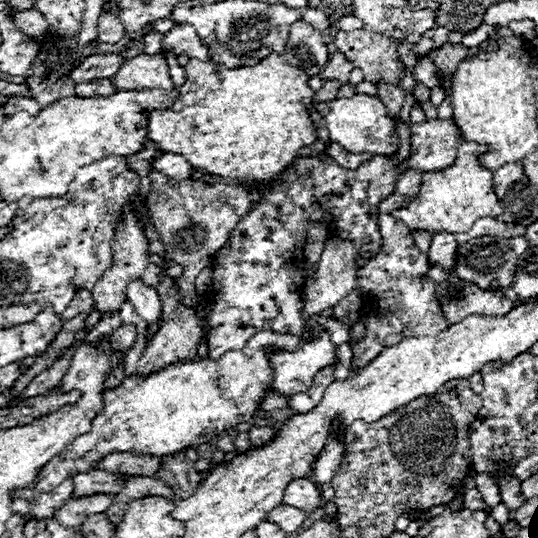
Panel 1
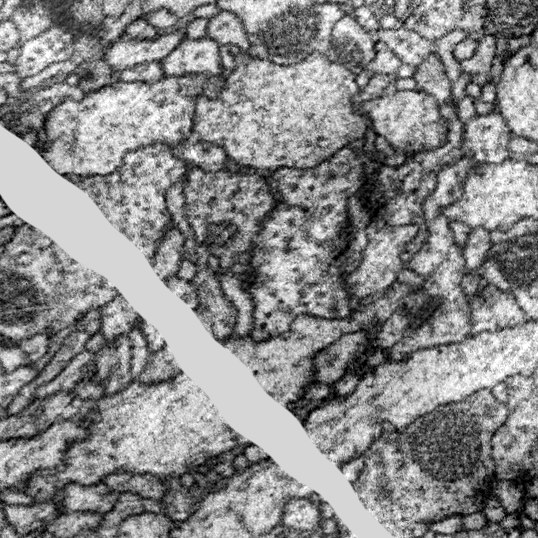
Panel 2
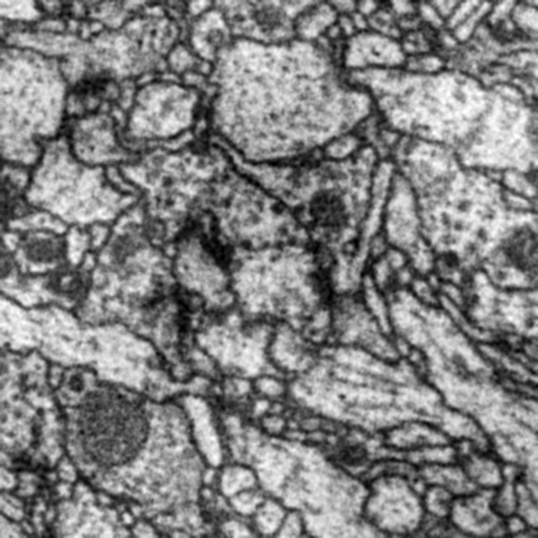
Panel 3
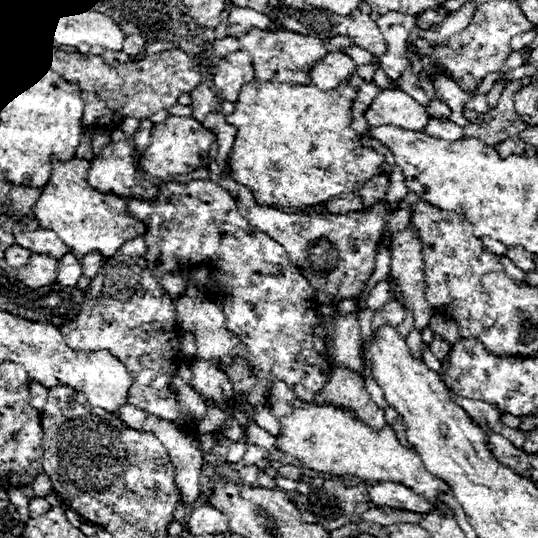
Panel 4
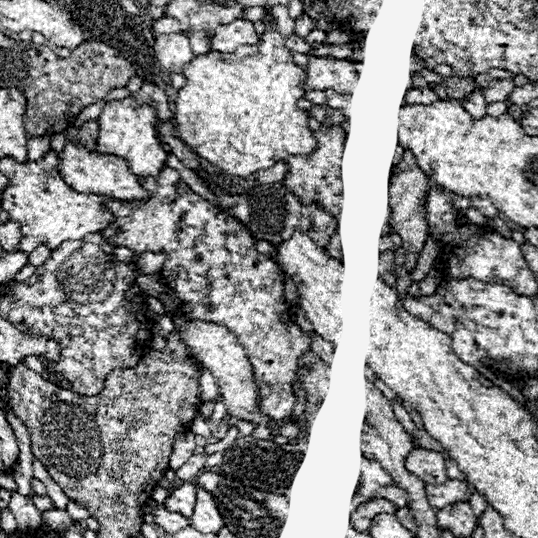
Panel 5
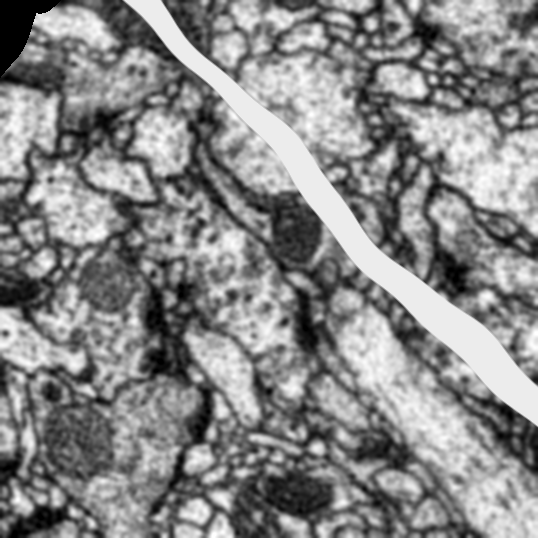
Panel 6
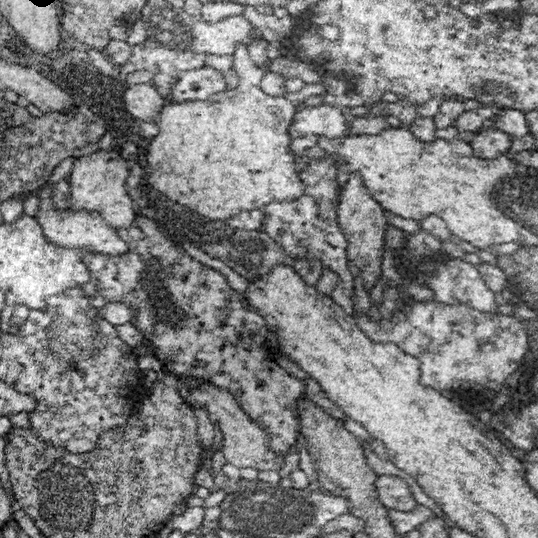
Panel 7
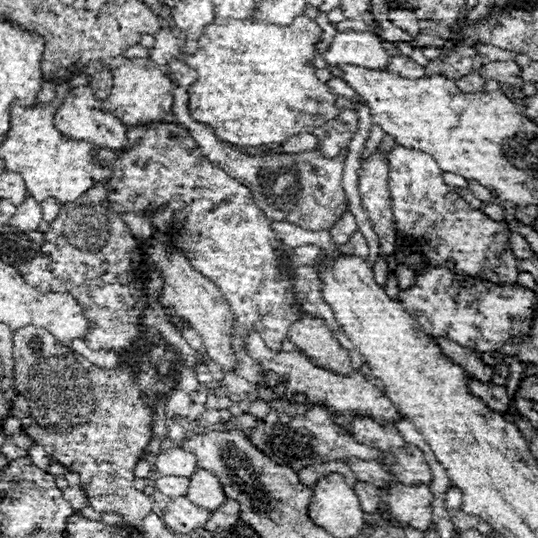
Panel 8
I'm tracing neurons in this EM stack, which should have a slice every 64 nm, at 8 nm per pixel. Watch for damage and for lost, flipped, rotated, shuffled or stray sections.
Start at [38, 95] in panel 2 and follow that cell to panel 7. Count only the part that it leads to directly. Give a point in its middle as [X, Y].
[424, 128]

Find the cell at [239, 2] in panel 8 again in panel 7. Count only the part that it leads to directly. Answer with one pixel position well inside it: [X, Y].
[166, 65]

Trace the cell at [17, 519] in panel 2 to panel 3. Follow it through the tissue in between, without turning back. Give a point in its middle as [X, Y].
[486, 473]

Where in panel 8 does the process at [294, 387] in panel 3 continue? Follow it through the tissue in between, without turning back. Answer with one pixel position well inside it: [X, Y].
[344, 393]

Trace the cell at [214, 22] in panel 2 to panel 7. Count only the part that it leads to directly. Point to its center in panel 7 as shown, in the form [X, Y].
[193, 86]

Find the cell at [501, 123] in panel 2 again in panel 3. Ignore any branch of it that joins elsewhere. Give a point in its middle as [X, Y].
[94, 136]

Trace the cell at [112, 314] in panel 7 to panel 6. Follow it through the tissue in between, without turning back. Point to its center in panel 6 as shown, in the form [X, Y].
[175, 271]

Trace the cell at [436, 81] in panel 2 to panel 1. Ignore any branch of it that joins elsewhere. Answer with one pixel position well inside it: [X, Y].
[391, 96]

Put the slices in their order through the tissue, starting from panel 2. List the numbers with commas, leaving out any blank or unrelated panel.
2, 1, 3, 4, 8, 6, 5, 7

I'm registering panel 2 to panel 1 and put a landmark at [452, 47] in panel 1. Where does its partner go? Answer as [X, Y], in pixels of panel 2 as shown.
[502, 47]

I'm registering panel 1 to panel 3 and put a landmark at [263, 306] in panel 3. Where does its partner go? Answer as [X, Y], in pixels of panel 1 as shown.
[266, 324]

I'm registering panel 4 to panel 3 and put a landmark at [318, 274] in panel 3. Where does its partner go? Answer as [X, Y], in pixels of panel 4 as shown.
[313, 325]

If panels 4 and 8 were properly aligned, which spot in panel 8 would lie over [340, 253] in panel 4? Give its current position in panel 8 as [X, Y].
[304, 191]

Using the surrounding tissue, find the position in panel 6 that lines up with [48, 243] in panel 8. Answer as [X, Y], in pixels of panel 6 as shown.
[66, 291]

